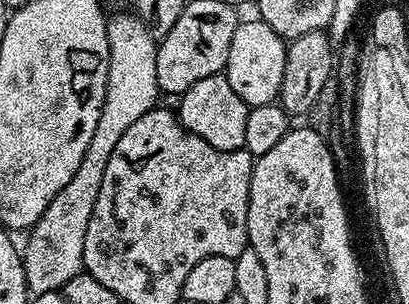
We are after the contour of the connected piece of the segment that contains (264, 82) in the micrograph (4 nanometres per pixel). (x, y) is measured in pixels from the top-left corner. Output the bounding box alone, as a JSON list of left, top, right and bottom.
[223,17,288,107]

